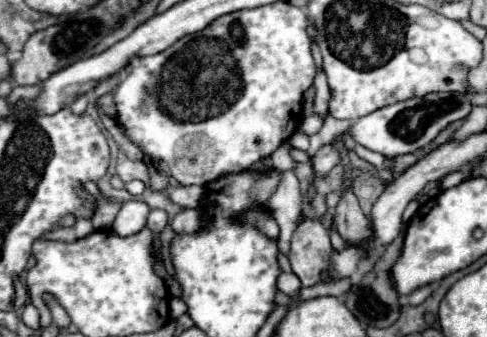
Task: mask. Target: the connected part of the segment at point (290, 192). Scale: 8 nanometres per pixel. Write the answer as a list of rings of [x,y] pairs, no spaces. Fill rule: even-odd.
[[[285,171],[283,179],[273,193],[273,197],[267,203],[267,209],[271,211],[273,219],[279,223],[281,235],[279,235],[279,251],[283,255],[289,255],[291,249],[291,237],[299,225],[299,219],[303,215],[303,195],[299,189],[299,179],[293,171]]]

